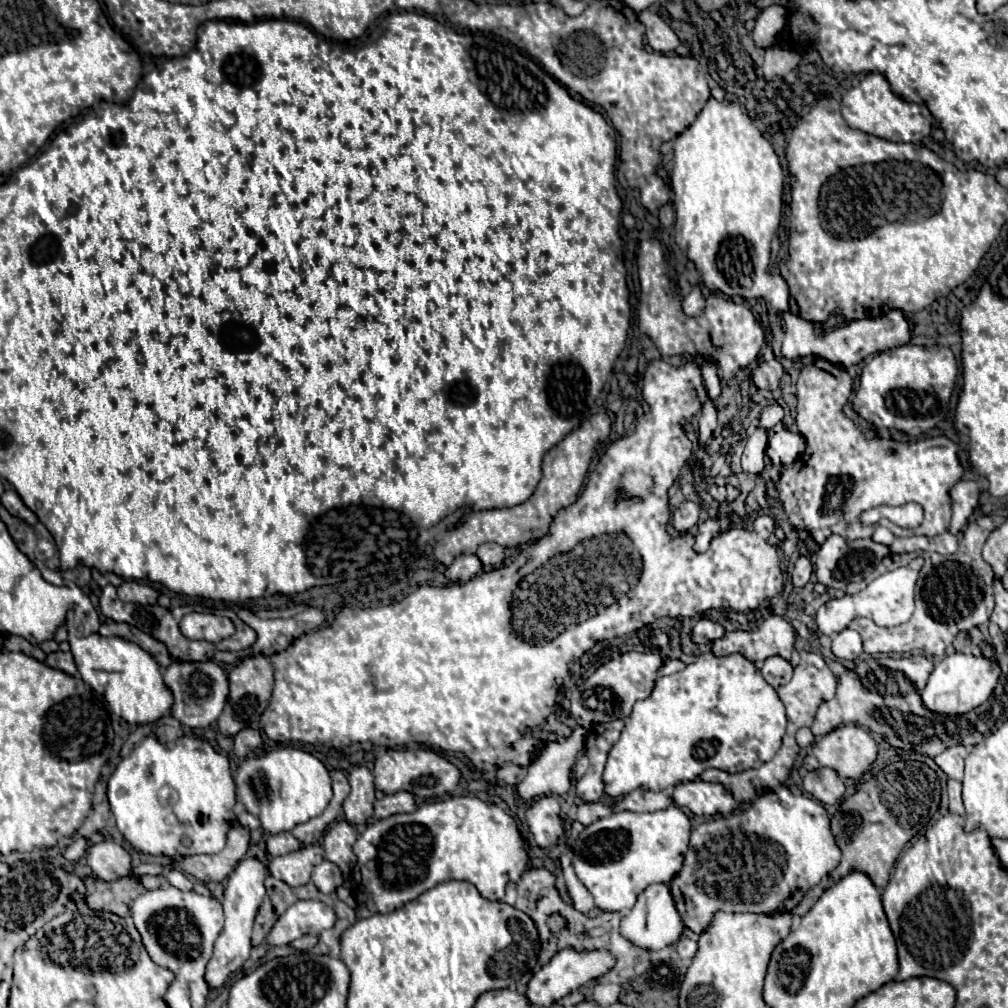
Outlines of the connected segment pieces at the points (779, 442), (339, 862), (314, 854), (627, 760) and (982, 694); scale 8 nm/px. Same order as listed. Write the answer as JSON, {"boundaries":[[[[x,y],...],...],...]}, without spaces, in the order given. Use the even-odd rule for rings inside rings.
{"boundaries":[[[[782,430],[768,440],[766,452],[780,464],[792,464],[800,456],[800,452],[804,452],[804,448],[806,448],[804,438],[798,432]]],[[[346,820],[334,822],[324,834],[326,858],[334,862],[344,874],[350,874],[350,870],[356,864],[356,854],[352,852],[356,836],[358,836],[358,830]]],[[[318,844],[303,846],[296,852],[276,856],[270,860],[268,870],[274,878],[286,882],[292,888],[304,886],[310,882],[312,868],[324,860],[323,849]]],[[[712,652],[700,654],[686,670],[662,676],[650,698],[634,704],[620,740],[612,746],[604,770],[604,792],[610,798],[622,798],[636,788],[660,792],[670,790],[684,780],[694,780],[706,768],[724,772],[744,772],[768,762],[782,744],[786,732],[786,712],[776,690],[760,676],[754,662],[742,654],[716,658]]],[[[954,652],[934,666],[928,684],[922,692],[922,700],[928,710],[938,714],[948,714],[948,716],[966,714],[988,700],[988,696],[994,692],[998,684],[998,678],[1000,678],[1000,666],[996,664],[996,658],[980,656],[980,652]]]]}

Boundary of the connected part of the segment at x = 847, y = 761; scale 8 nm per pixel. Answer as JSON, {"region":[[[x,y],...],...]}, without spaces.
{"region":[[[848,724],[828,732],[812,746],[812,754],[818,758],[820,766],[836,770],[840,778],[858,780],[876,760],[878,744],[868,730]]]}

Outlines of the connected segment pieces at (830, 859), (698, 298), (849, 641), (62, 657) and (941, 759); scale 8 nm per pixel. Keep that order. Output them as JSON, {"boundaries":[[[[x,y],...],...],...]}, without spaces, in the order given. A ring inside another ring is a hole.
{"boundaries":[[[[782,788],[780,792],[766,792],[758,796],[744,812],[728,818],[714,818],[694,828],[688,852],[684,854],[684,864],[670,882],[670,890],[682,922],[692,932],[702,934],[718,910],[754,914],[792,912],[808,888],[816,886],[828,872],[836,868],[838,862],[840,850],[830,832],[830,816],[826,808],[812,798],[794,796],[788,788]]],[[[696,284],[690,290],[690,294],[682,302],[682,308],[684,308],[686,316],[695,317],[702,314],[702,310],[704,310],[704,294],[702,294],[702,286],[700,284]]],[[[842,630],[832,636],[832,652],[840,660],[856,660],[862,654],[862,638],[856,630]]],[[[54,652],[54,654],[48,654],[46,664],[48,664],[50,668],[56,668],[56,670],[66,672],[68,676],[78,676],[78,670],[76,670],[76,664],[74,664],[74,658],[72,658],[70,652]]],[[[954,746],[944,750],[942,754],[938,754],[934,758],[934,762],[944,770],[944,774],[952,780],[962,780],[964,774],[964,758],[966,758],[968,750],[964,746]]]]}

